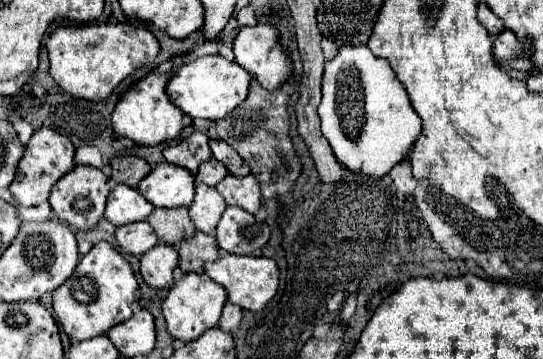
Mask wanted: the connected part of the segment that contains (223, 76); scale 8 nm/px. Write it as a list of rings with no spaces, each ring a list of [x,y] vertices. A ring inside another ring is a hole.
[[[207,55],[175,71],[169,81],[167,93],[169,99],[189,117],[217,121],[221,117],[227,117],[237,105],[241,105],[241,101],[245,101],[245,97],[249,95],[249,85],[251,85],[251,73],[245,71],[241,65],[237,65],[235,61],[227,61],[221,55]]]

